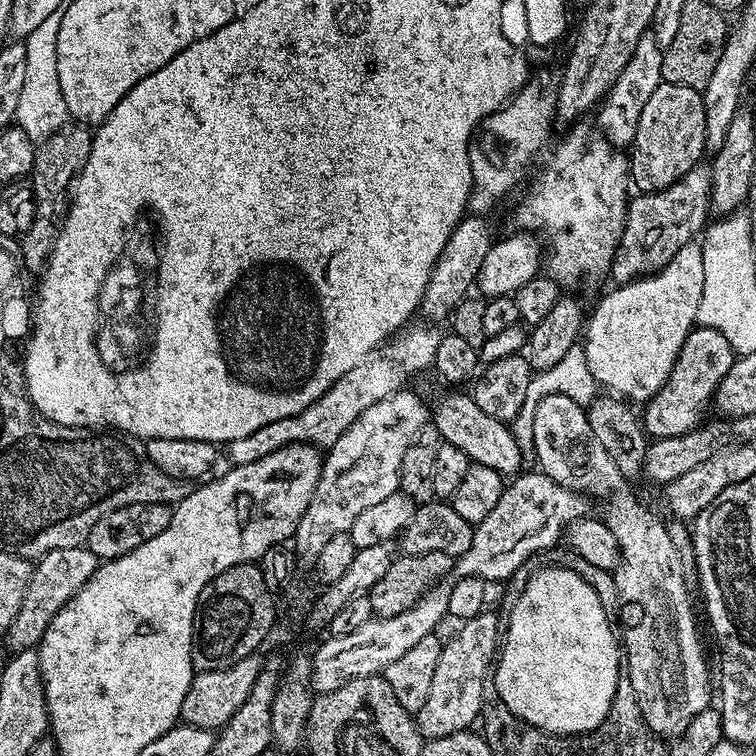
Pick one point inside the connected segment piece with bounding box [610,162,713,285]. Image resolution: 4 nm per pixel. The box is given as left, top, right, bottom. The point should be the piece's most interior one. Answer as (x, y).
(658, 224)

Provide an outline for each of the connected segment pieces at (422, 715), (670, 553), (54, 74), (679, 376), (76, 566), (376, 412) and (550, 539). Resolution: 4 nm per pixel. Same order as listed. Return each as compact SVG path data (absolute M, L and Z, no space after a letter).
M491 610L463 621L457 628L460 629L457 630L456 637L444 644L438 658L430 686L430 698L426 698L426 706L422 706L422 710L414 714L416 727L420 729L425 741L446 738L446 734L471 729L475 725L472 723L477 723L480 707L484 704L484 682L489 679L490 669L498 652L501 629L496 629L496 616Z
M616 492L609 498L608 509L602 513L602 519L604 523L610 526L610 534L614 534L614 538L618 538L620 543L620 564L614 570L614 577L616 576L616 600L620 603L620 626L618 622L618 628L622 633L622 652L626 657L626 674L634 686L634 694L638 698L638 706L642 710L642 718L646 722L646 726L650 726L650 730L661 738L683 736L686 726L690 726L690 722L694 722L694 718L698 718L698 714L702 714L702 710L706 710L713 703L714 688L713 685L712 688L708 685L708 664L704 661L704 650L700 646L700 632L696 629L696 612L692 609L693 593L686 586L681 559L670 540L669 525L664 525L652 513L647 512L628 492Z
M62 11L49 14L23 41L26 46L26 79L22 82L22 95L18 97L15 123L30 134L33 142L47 140L70 120L66 98L62 98L62 86L58 86L58 26L62 26Z
M695 327L692 333L682 342L682 350L674 362L674 370L670 370L670 378L654 394L654 398L643 405L642 423L649 437L665 440L671 436L681 436L693 432L695 428L705 423L704 411L708 404L713 403L716 395L716 385L726 378L732 369L734 353L730 342L718 334L713 328Z
M86 546L78 548L59 548L50 550L45 556L39 557L35 561L32 569L32 577L26 586L26 594L22 598L22 606L18 608L18 614L14 614L14 622L10 622L6 643L8 643L8 652L15 654L26 650L27 648L36 648L40 639L46 634L46 626L82 590L86 582L96 569L100 567L102 561L94 555Z
M401 390L374 402L327 449L314 498L310 498L310 506L306 506L306 514L302 514L296 527L294 551L301 565L315 565L322 546L337 534L351 533L354 518L362 510L400 491L402 458L430 420L430 408L424 405L423 398L408 391Z
M539 470L513 477L504 487L498 503L486 518L475 525L472 545L466 554L455 557L451 575L473 576L486 582L508 580L531 556L561 543L567 528L588 515L589 499L583 493L570 490Z

